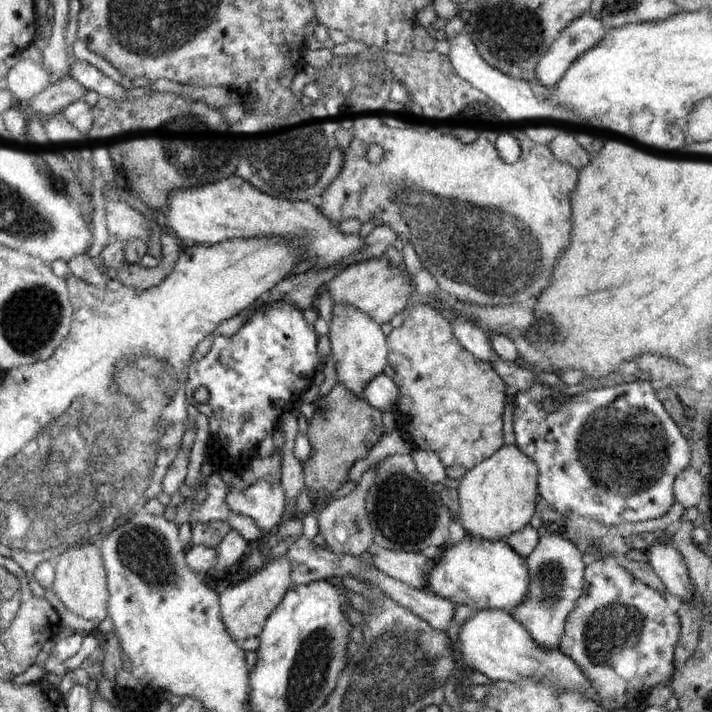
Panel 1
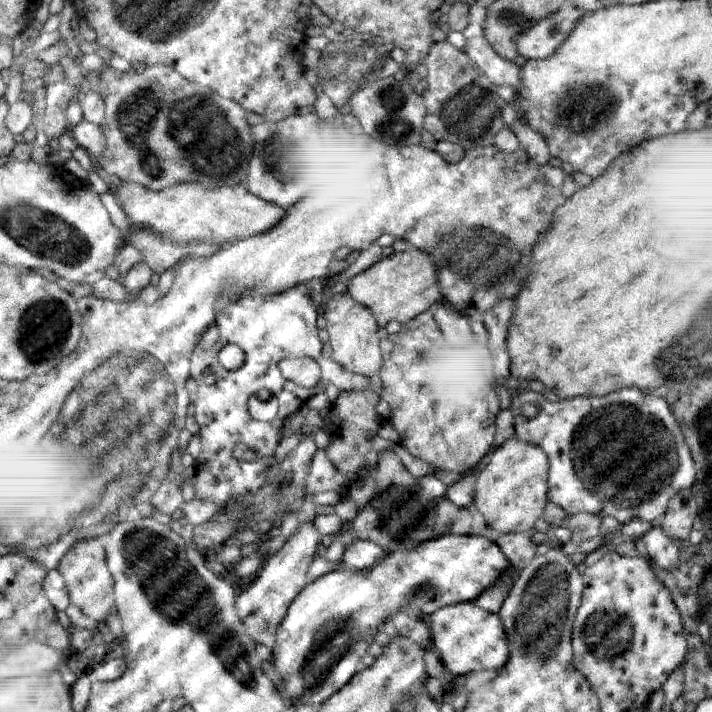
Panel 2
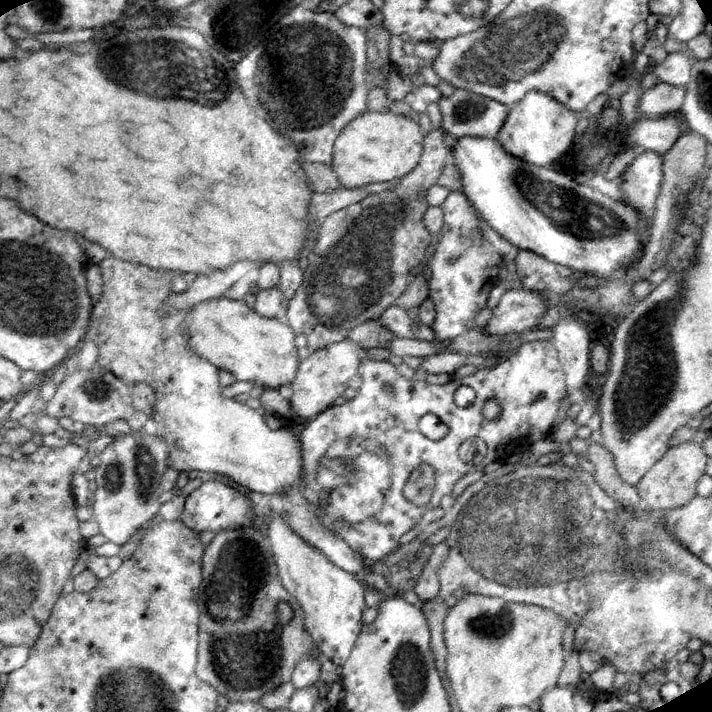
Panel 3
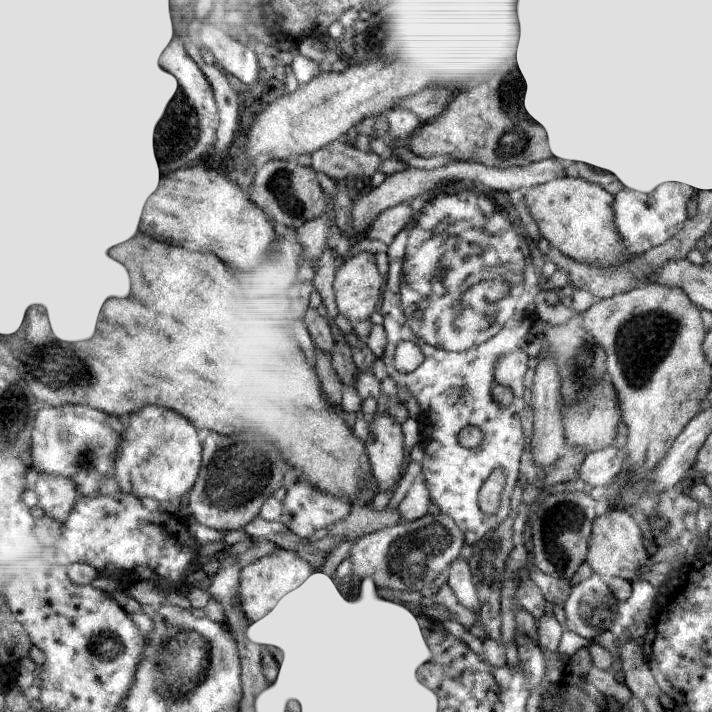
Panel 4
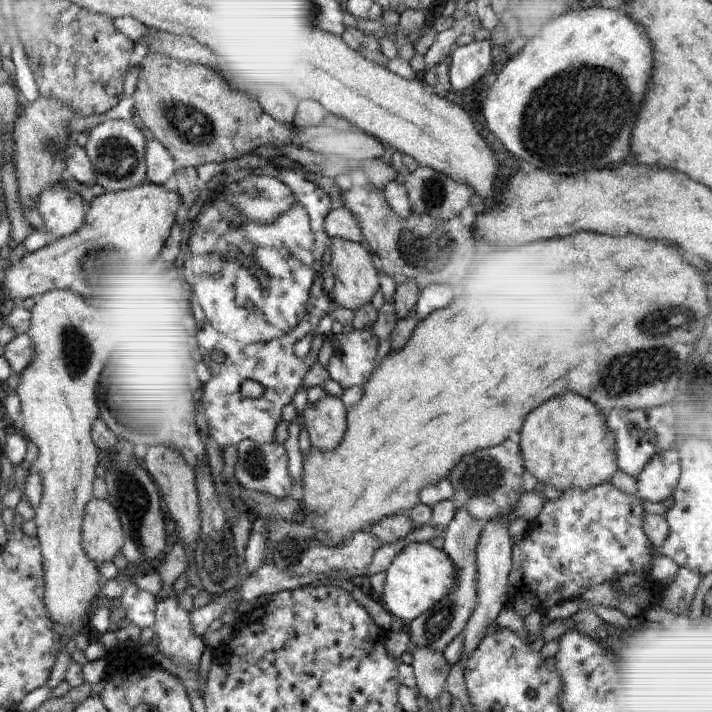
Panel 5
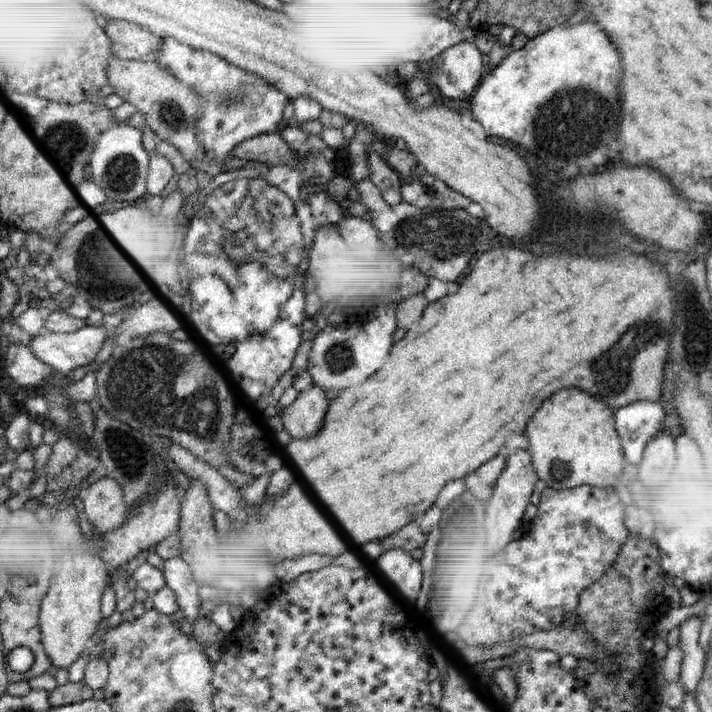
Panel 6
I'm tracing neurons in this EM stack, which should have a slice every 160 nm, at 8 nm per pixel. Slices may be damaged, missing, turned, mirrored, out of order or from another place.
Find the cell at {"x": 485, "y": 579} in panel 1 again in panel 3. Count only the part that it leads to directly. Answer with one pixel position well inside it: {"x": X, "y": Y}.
{"x": 532, "y": 206}

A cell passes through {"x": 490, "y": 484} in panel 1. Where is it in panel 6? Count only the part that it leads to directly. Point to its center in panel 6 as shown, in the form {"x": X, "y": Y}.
{"x": 574, "y": 443}

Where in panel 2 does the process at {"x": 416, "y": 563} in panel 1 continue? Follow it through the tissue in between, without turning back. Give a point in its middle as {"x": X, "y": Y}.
{"x": 360, "y": 554}

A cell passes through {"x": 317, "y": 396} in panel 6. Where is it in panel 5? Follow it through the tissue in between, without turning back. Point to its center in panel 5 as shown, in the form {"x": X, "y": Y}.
{"x": 327, "y": 419}

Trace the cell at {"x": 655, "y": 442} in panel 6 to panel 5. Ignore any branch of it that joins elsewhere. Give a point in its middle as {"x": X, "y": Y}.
{"x": 659, "y": 480}

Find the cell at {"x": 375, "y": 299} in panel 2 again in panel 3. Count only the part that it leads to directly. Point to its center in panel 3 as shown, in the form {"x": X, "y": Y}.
{"x": 253, "y": 346}

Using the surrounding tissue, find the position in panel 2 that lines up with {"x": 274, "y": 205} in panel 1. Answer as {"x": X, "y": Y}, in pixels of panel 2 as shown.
{"x": 273, "y": 218}

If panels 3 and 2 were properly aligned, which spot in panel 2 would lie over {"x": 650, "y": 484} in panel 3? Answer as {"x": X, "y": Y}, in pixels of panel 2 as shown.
{"x": 96, "y": 544}

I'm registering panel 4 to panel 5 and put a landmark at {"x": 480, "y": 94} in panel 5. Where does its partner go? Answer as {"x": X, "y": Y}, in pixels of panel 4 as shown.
{"x": 231, "y": 94}

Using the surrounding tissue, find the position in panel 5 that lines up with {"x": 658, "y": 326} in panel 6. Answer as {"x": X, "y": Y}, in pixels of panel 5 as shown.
{"x": 663, "y": 322}

